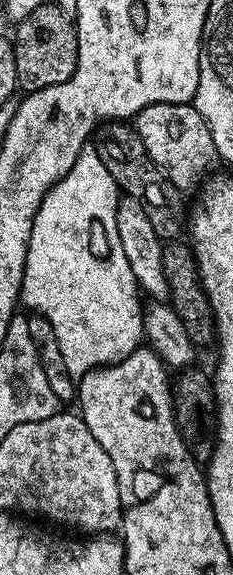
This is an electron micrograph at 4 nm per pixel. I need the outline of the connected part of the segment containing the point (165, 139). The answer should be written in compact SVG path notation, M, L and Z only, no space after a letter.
M153 103L149 107L142 109L134 117L133 128L137 131L141 143L145 143L145 151L149 151L149 159L153 159L153 163L157 168L181 191L188 191L187 189L198 190L208 174L214 170L211 168L217 165L217 154L213 147L213 135L209 135L209 127L202 115L195 110L194 104Z

